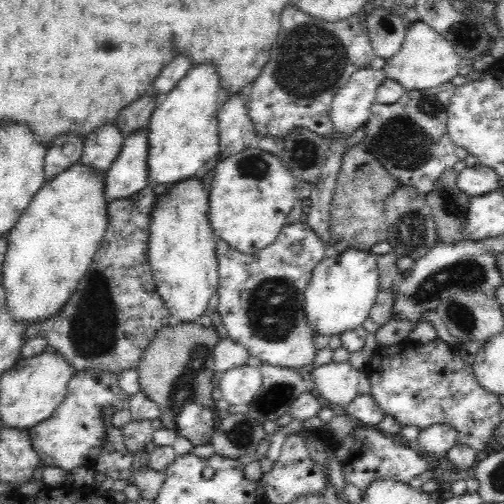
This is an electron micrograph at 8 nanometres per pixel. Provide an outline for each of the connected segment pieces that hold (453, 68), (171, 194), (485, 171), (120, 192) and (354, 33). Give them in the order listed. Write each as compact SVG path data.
M420 20L407 23L407 31L402 46L384 66L386 78L398 81L404 90L424 90L450 82L458 76L460 59L454 48L428 24Z
M188 177L172 183L166 192L155 196L155 203L151 208L149 220L149 252L152 273L156 283L156 291L164 299L166 307L177 322L193 321L204 313L208 313L208 299L217 294L219 286L219 261L216 256L216 242L218 236L214 234L212 223L208 219L210 208L210 193L203 177Z
M477 162L474 166L466 166L458 172L458 180L456 180L456 185L460 187L460 190L468 193L468 195L476 196L500 189L501 187L498 183L500 179L501 178L498 176L498 173L494 171L494 169Z
M144 126L124 139L118 158L106 171L106 201L132 196L151 184L148 133L149 126Z
M290 2L282 8L276 42L268 60L259 68L259 73L248 88L248 115L255 125L256 134L276 136L280 139L283 134L298 128L314 131L324 137L334 131L330 114L334 96L340 88L348 84L348 79L354 71L372 68L372 63L377 58L363 26L363 14L364 11L336 22L327 22L313 18Z

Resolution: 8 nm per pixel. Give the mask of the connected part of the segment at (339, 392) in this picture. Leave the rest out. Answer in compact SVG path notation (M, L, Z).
M331 361L317 366L312 378L316 383L314 389L324 396L330 404L346 408L348 402L358 395L358 378L360 370L352 367L350 361Z

